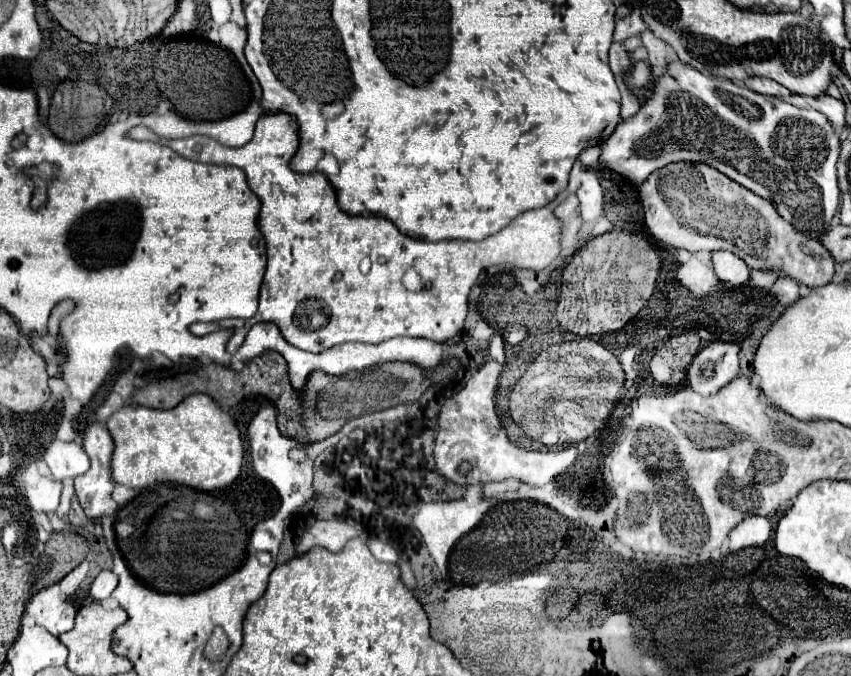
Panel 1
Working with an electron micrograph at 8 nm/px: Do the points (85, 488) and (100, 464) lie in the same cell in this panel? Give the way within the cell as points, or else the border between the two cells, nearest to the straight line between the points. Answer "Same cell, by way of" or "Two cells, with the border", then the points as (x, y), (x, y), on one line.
Same cell, by way of (93, 479)

